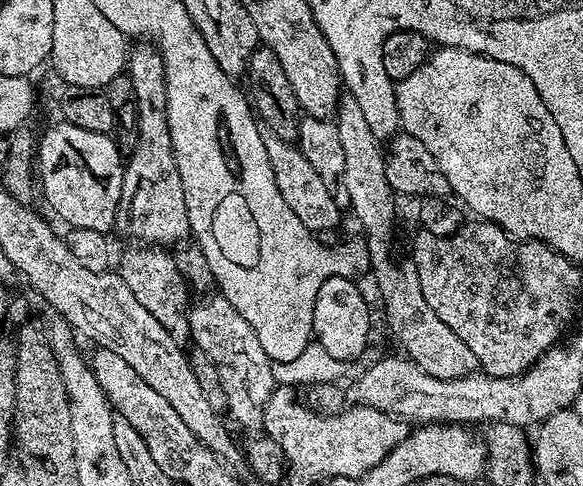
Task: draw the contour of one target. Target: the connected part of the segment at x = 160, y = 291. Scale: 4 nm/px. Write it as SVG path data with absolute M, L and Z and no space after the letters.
M144 243L130 244L130 249L121 257L119 272L123 283L131 287L135 299L159 319L159 324L167 327L167 335L182 343L190 340L189 311L191 308L191 290L185 283L185 277L176 267L173 253L168 248Z

